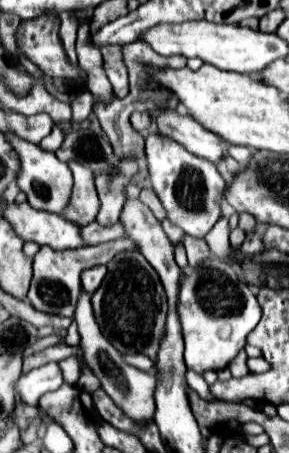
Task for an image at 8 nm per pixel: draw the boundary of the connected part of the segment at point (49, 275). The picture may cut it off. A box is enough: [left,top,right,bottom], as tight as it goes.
[28,239,138,317]

